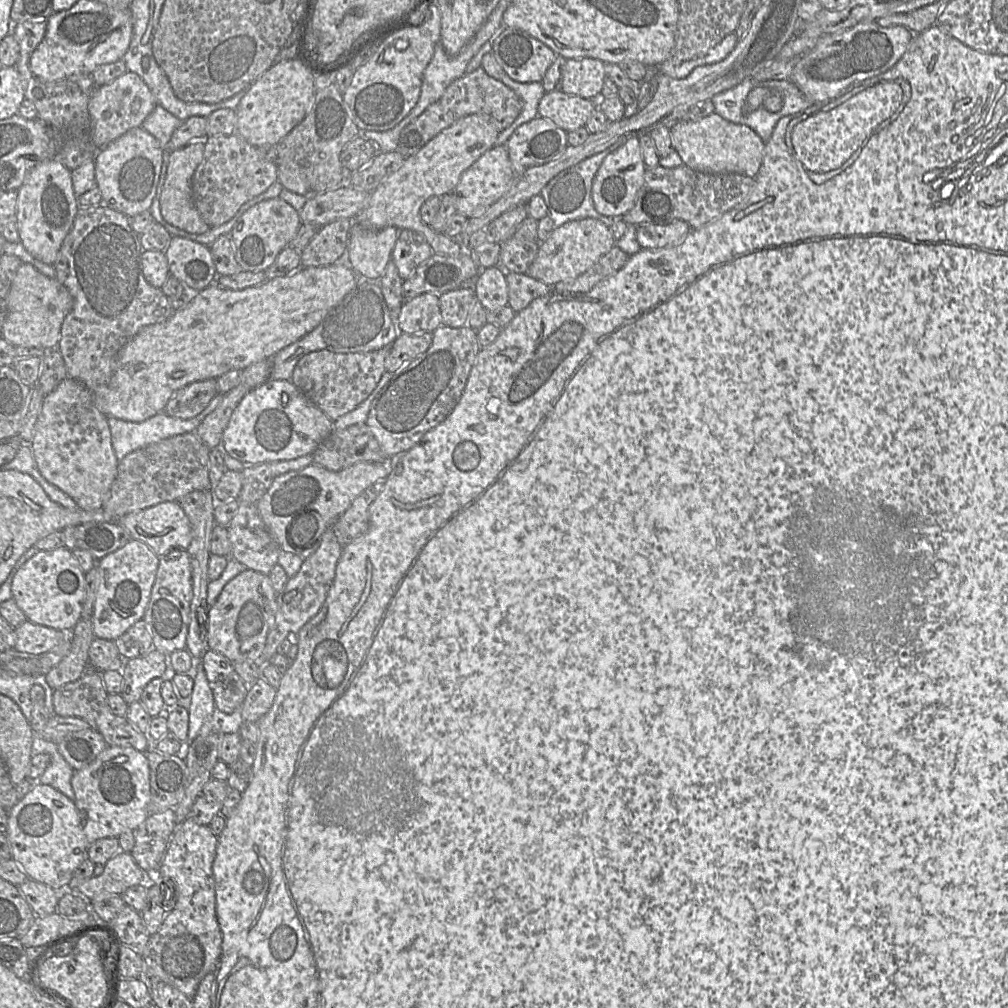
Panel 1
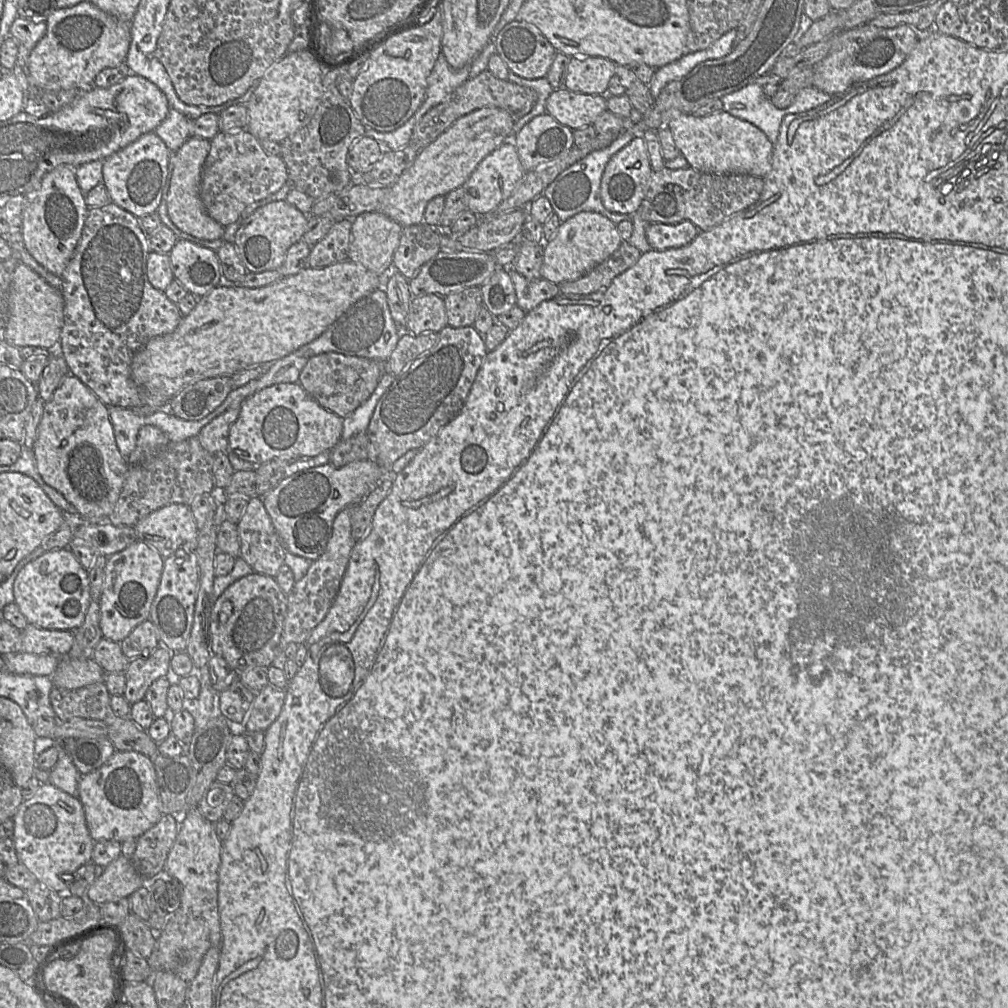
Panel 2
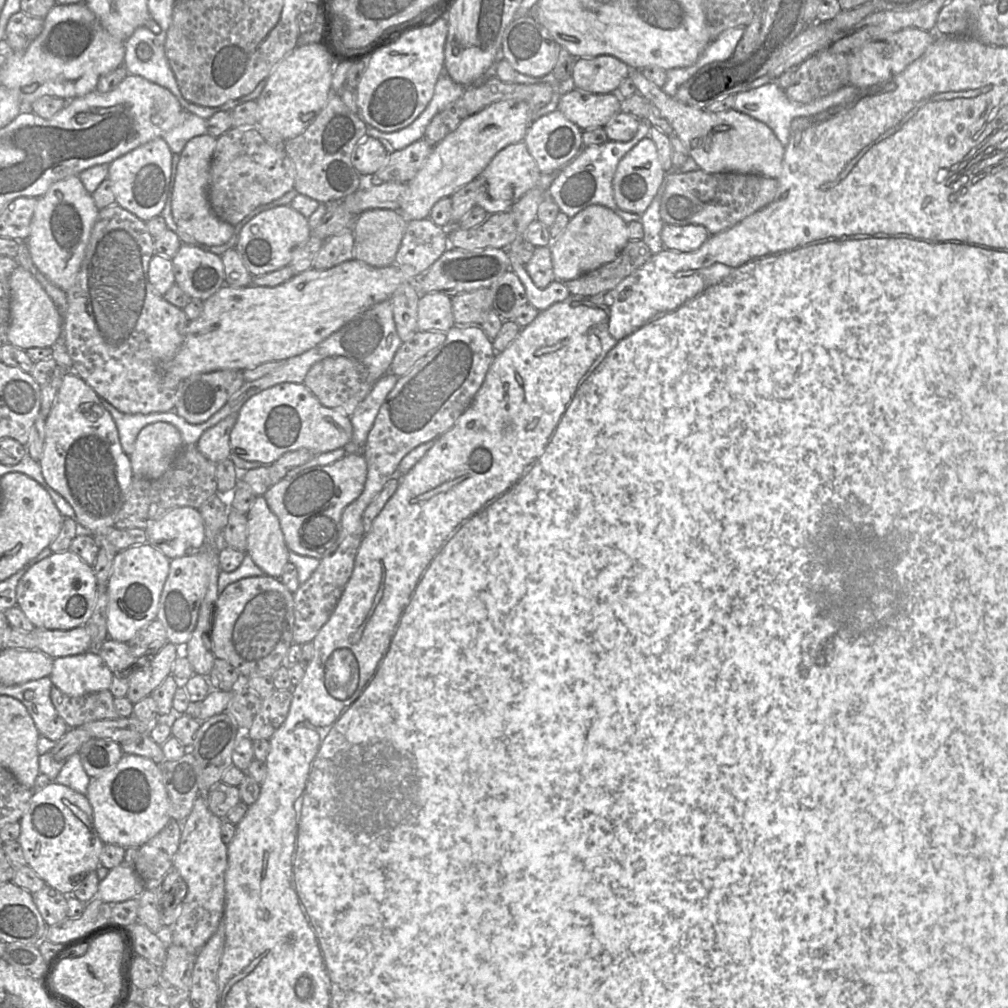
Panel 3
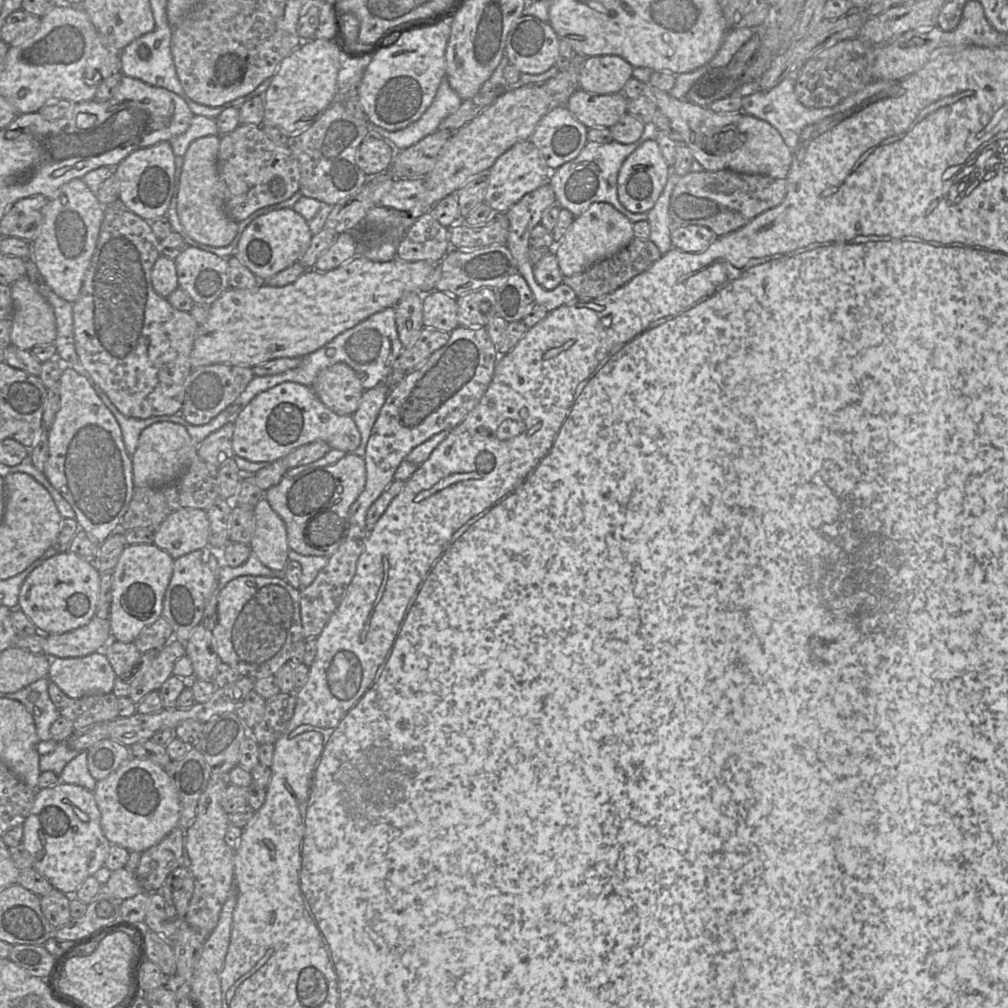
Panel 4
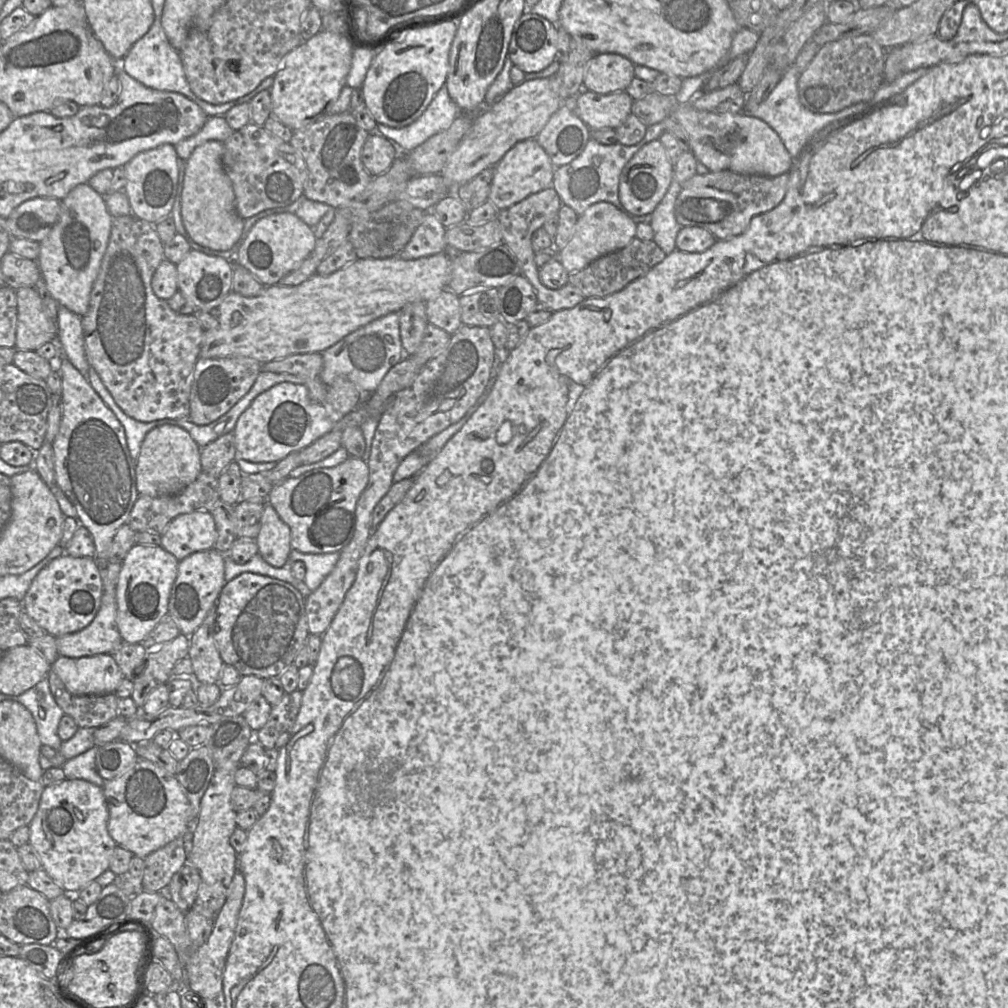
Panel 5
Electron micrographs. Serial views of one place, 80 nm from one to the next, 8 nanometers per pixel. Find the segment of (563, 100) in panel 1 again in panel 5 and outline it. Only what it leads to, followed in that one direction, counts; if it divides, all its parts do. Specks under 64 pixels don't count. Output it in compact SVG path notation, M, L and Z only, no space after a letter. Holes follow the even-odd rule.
M581 90L575 114L590 130L616 129L631 114L634 100L626 91L598 94Z

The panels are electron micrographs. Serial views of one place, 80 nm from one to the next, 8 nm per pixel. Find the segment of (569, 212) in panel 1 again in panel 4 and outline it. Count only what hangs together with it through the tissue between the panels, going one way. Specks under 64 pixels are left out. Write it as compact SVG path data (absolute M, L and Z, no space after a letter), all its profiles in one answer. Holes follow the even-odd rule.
M652 122L644 124L640 138L630 144L622 144L614 140L609 143L588 141L576 158L551 171L548 184L555 193L556 204L561 208L566 208L574 217L577 217L585 212L592 203L606 202L626 216L632 223L647 221L647 213L630 212L620 203L617 194L617 178L625 159L646 140L654 140L656 130L657 127Z

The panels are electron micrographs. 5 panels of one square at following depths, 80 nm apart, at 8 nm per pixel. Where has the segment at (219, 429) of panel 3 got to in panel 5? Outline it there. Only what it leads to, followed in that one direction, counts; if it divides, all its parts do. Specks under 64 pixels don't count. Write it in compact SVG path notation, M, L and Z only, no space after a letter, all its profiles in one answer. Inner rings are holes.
M226 433L201 448L202 471L218 478L223 470L237 457L234 433Z

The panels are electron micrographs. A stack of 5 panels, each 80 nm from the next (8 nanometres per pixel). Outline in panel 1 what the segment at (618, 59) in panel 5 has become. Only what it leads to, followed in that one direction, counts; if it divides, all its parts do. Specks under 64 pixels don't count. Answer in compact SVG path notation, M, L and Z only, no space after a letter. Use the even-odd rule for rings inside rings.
M567 59L561 90L586 99L599 100L605 77L604 62L599 59Z

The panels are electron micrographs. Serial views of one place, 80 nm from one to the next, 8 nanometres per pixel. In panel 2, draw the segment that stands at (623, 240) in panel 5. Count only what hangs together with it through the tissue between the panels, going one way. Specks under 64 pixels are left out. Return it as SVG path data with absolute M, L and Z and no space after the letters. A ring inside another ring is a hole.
M582 211L562 222L550 241L544 242L542 279L555 284L573 281L608 259L621 245L617 225L600 213Z

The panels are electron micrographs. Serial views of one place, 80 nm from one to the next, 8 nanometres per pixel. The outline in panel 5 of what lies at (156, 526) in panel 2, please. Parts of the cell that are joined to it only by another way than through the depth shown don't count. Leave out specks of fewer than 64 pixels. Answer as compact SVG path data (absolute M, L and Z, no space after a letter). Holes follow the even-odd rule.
M194 511L175 517L161 534L161 544L179 561L198 551L209 550L214 547L218 532L214 518L209 511Z

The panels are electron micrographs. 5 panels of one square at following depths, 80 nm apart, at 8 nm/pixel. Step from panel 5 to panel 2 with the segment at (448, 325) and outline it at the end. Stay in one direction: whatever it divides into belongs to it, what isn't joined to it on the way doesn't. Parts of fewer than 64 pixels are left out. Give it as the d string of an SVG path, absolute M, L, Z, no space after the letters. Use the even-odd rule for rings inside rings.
M427 294L412 299L404 331L413 335L438 333L447 325L444 297Z

